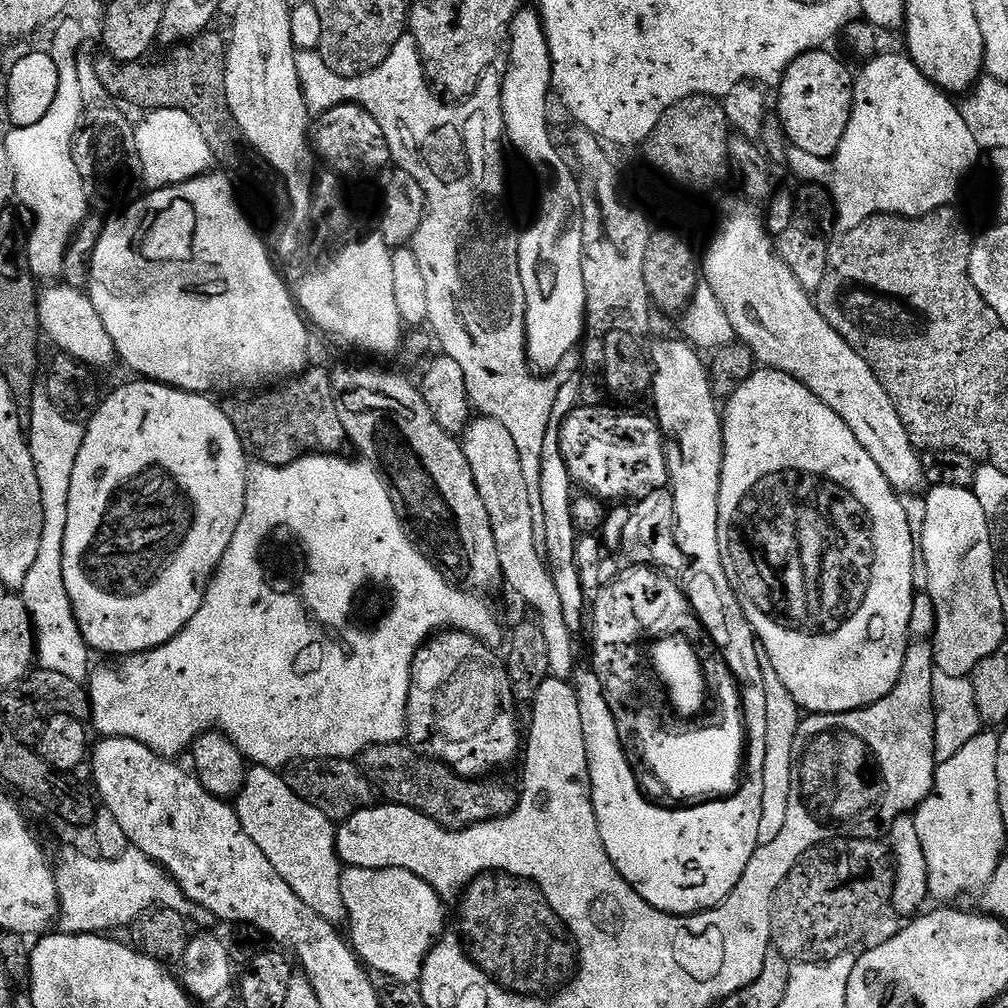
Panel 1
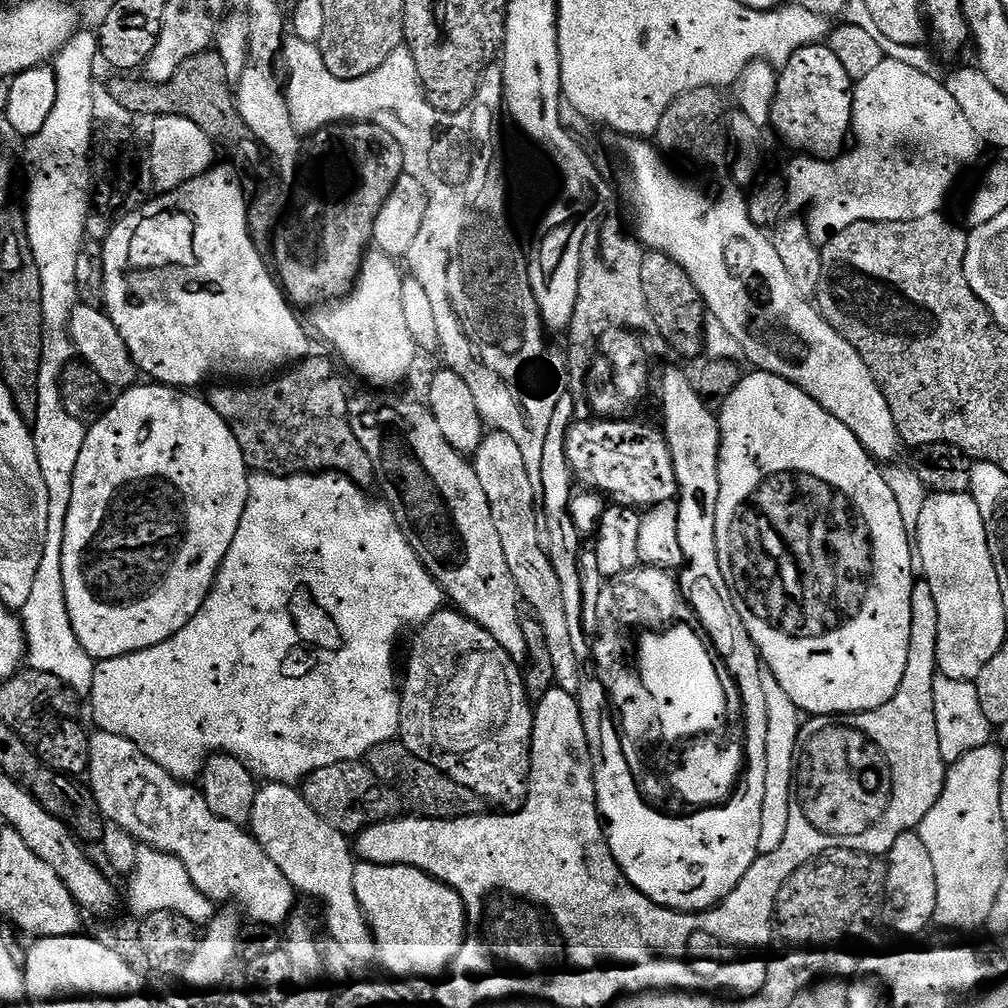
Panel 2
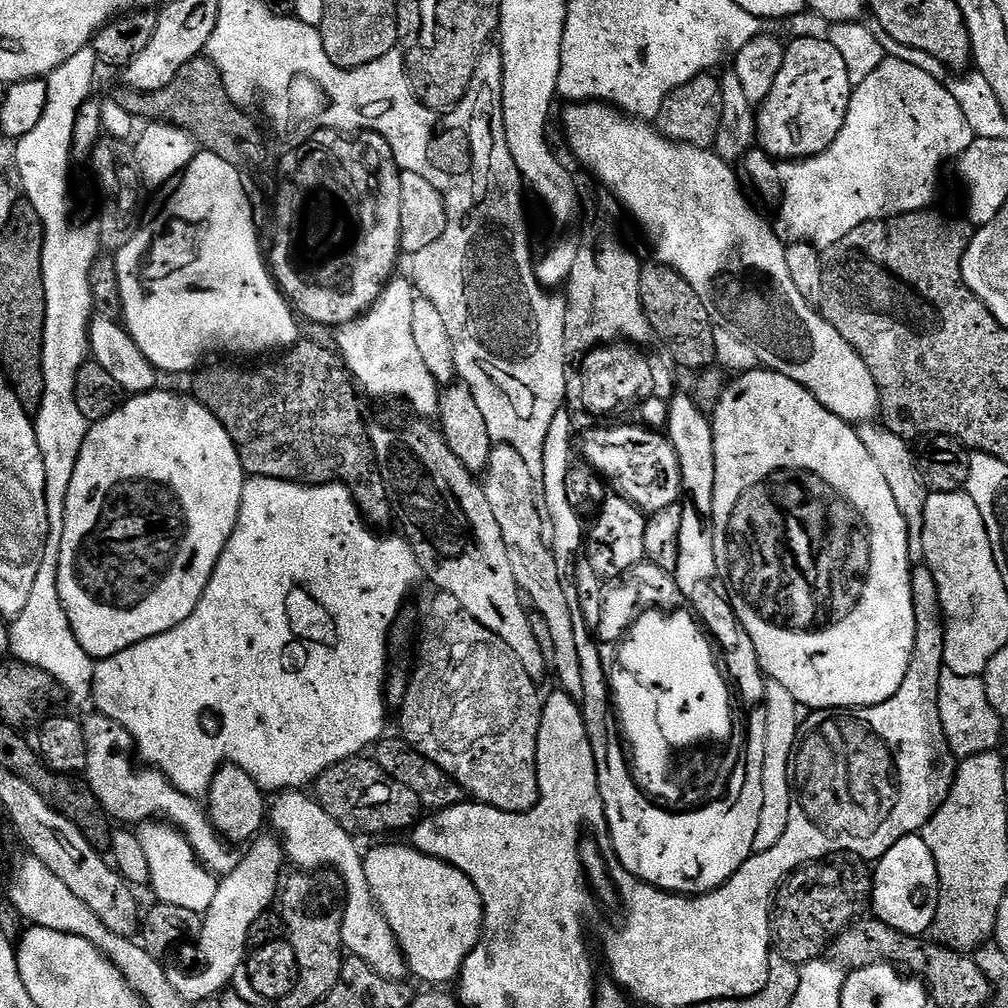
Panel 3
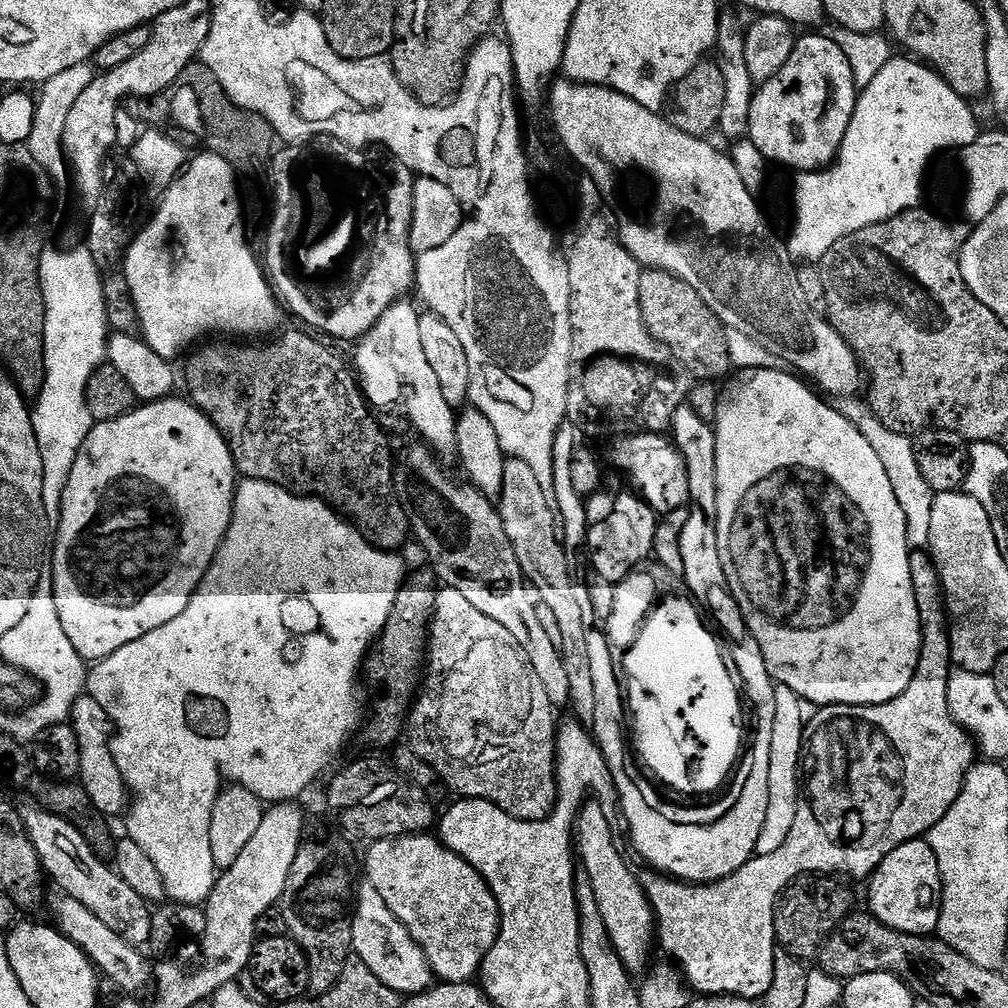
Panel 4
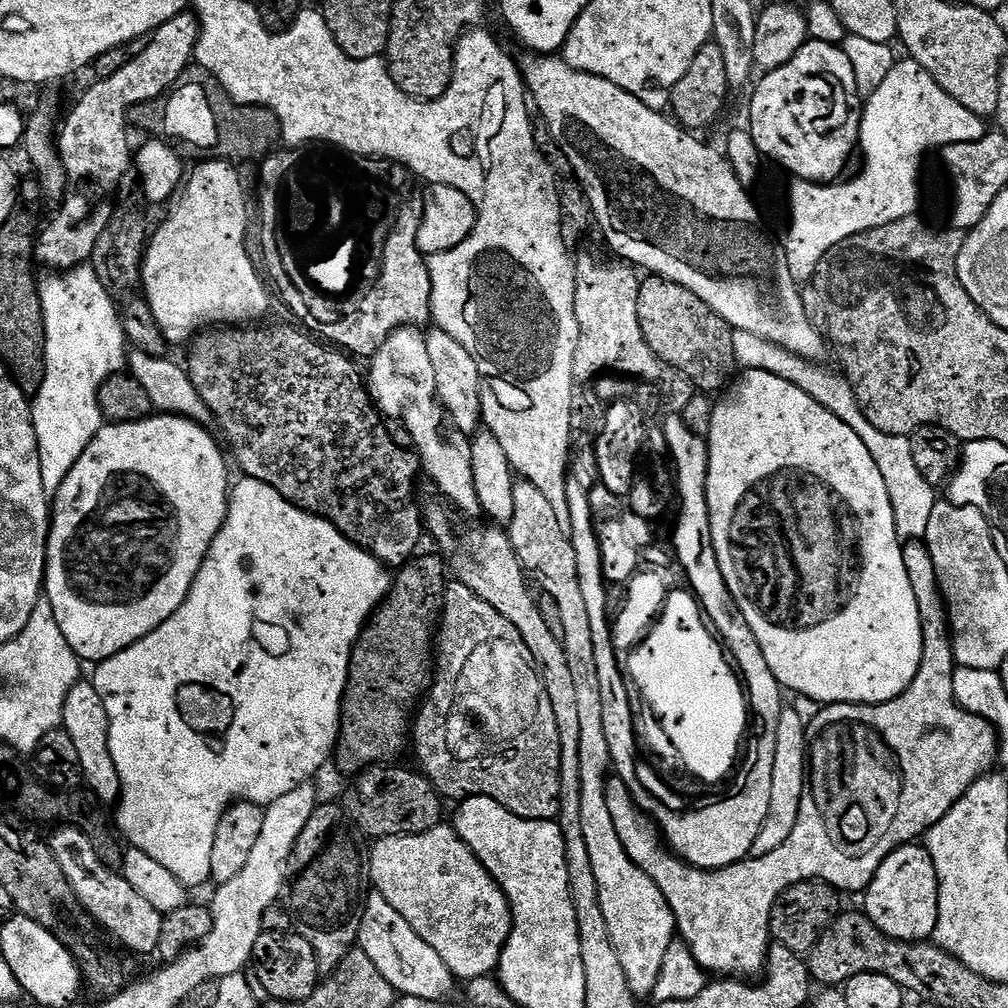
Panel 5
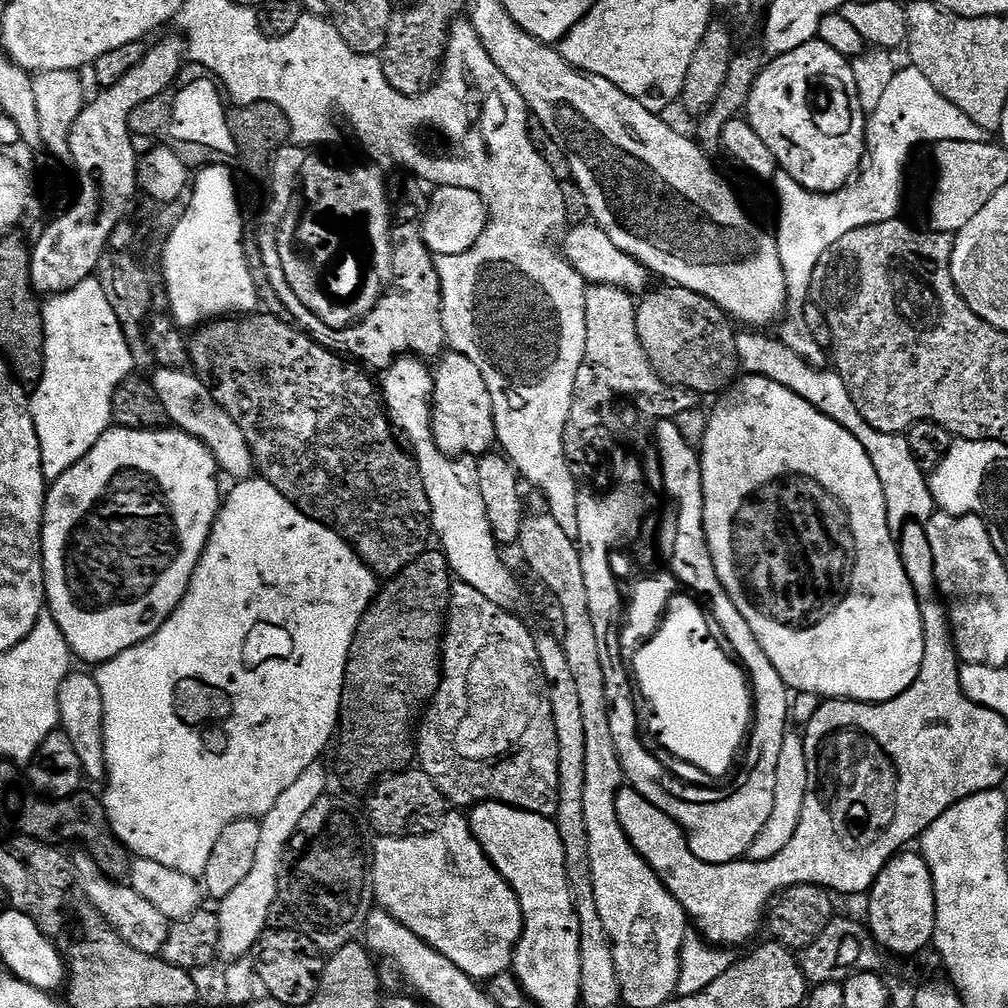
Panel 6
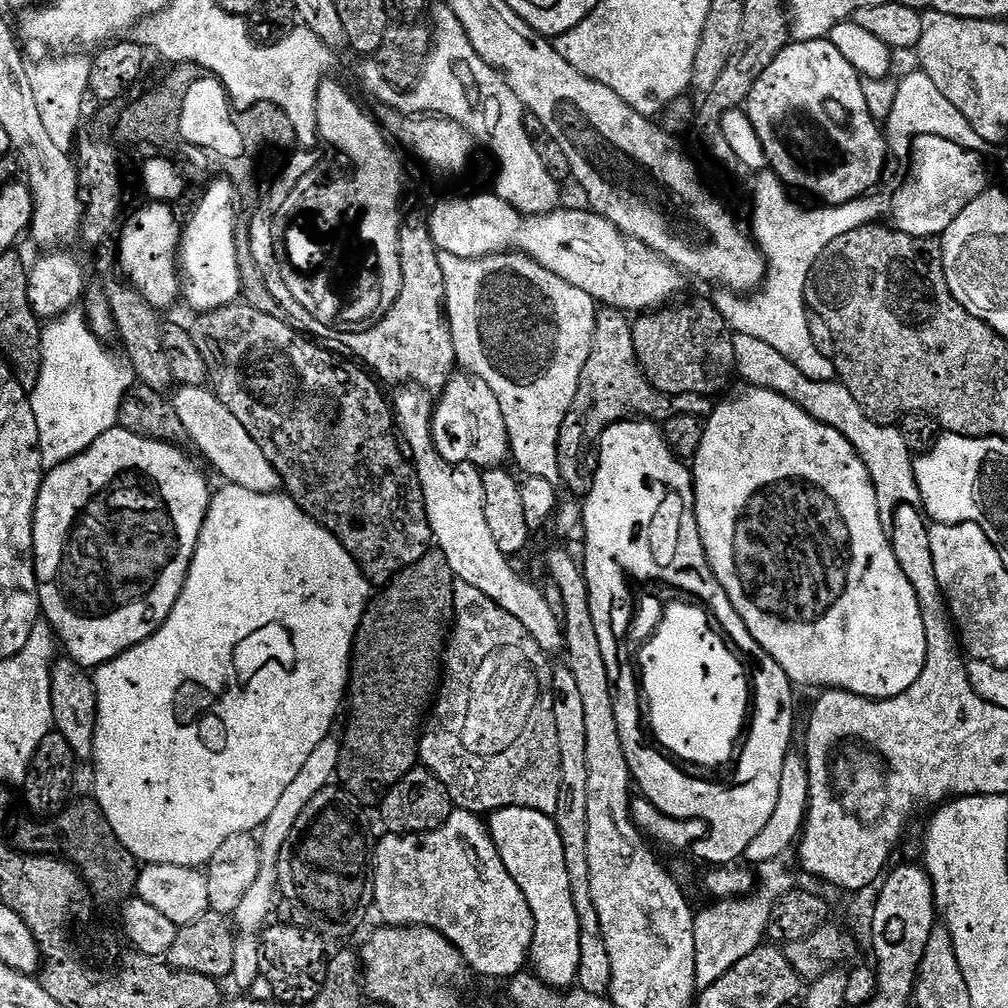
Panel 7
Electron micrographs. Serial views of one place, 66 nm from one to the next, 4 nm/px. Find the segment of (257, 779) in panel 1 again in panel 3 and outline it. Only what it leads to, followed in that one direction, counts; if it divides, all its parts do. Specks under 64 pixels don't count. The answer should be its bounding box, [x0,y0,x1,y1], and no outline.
[270,790,409,982]

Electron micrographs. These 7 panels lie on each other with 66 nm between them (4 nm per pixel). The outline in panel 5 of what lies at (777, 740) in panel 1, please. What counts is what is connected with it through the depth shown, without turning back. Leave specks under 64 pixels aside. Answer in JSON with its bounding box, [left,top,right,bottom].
[752,707,808,856]

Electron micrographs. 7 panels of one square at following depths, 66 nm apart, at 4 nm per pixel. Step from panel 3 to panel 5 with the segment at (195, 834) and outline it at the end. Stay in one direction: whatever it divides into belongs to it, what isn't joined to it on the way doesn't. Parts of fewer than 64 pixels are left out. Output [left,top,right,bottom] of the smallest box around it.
[62,682,120,805]

